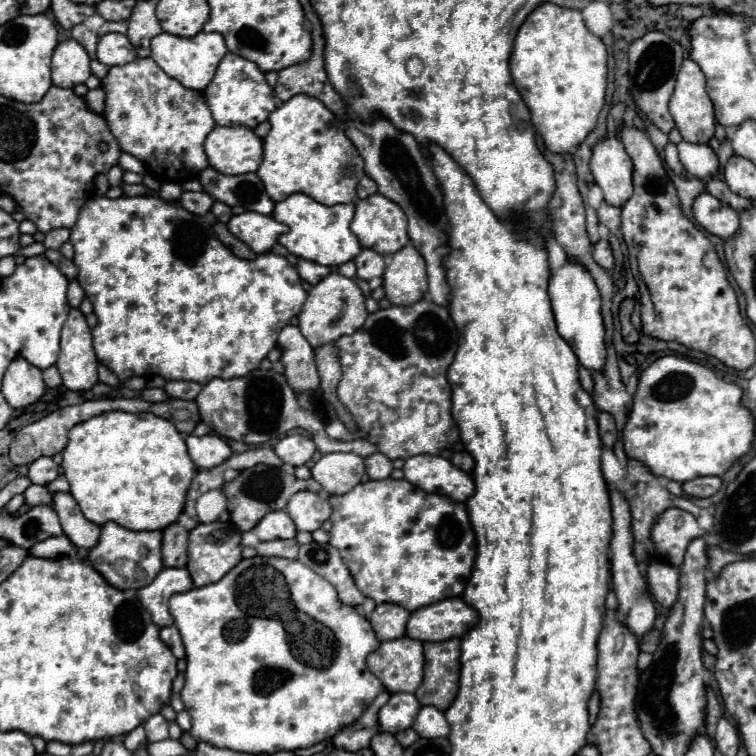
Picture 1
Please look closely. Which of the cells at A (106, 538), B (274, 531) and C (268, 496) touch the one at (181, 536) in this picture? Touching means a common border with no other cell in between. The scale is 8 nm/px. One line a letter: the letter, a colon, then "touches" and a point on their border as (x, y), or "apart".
A: touches (160, 550)
B: apart
C: apart

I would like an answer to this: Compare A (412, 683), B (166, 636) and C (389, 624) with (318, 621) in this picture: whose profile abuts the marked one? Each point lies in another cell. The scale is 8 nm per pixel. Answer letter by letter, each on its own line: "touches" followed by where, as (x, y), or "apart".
A: touches (371, 671)
B: touches (181, 639)
C: touches (373, 630)

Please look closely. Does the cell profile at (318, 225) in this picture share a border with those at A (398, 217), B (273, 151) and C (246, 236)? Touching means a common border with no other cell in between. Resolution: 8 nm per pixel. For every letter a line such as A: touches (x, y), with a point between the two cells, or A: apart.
A: touches (351, 229)
B: touches (314, 199)
C: touches (281, 223)

